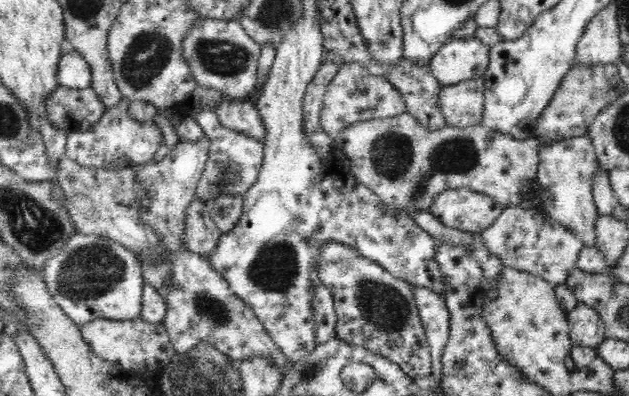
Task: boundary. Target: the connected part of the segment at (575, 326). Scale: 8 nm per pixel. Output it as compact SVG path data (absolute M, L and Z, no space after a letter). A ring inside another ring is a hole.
M578 303L568 314L569 337L572 345L595 348L603 340L606 325L597 311Z

